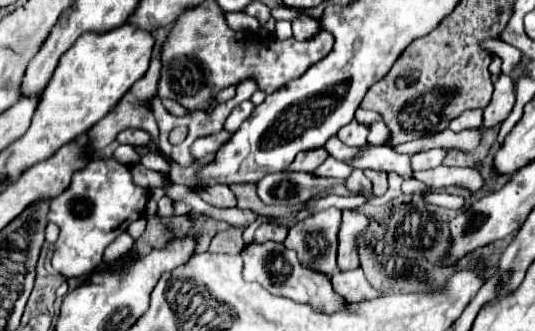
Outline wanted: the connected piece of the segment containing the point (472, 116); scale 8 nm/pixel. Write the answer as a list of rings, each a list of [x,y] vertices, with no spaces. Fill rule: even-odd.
[[[480,109],[464,111],[460,117],[456,117],[456,119],[450,123],[450,129],[452,129],[452,131],[478,129],[478,127],[482,127],[482,111],[480,111]]]

